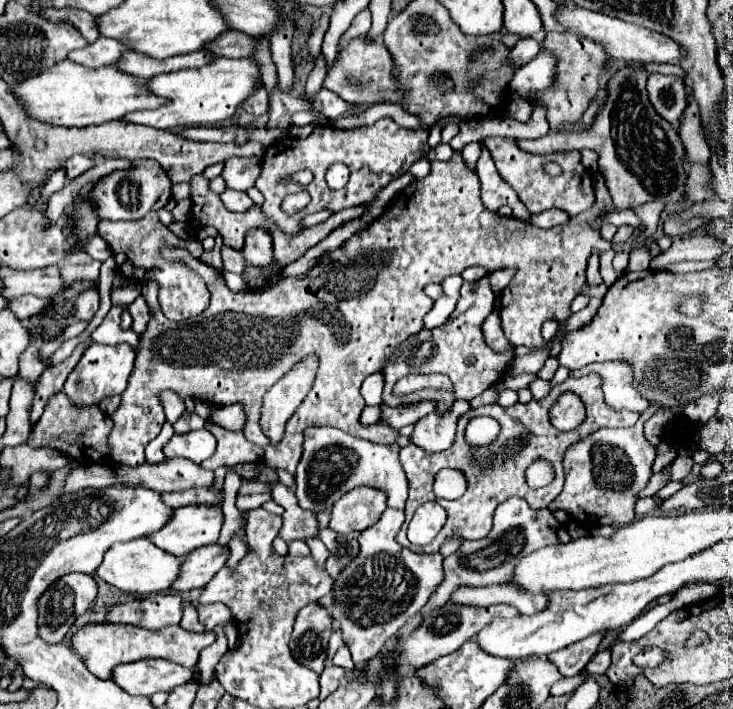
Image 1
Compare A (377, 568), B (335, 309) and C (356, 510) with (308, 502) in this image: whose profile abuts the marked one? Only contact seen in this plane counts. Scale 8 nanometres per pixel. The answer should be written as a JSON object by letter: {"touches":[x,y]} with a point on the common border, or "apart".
{"A":{"touches":[395,508]},"B":{"touches":[343,432]},"C":{"touches":[363,485]}}

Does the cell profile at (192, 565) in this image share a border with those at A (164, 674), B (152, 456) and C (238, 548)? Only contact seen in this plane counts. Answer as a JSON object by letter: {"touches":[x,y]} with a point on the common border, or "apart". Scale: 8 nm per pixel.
{"A":"apart","B":"apart","C":{"touches":[227,557]}}

